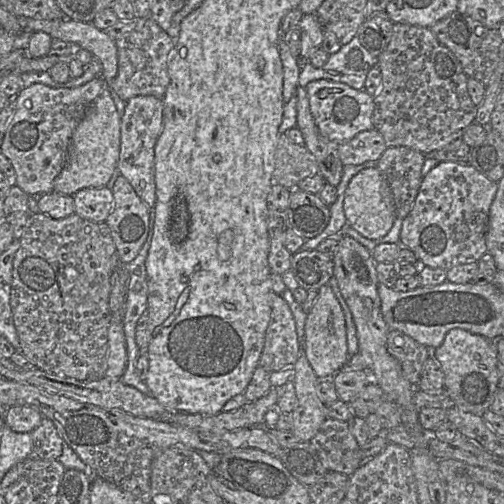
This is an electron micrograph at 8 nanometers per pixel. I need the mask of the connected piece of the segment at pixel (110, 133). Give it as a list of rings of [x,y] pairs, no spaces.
[[[105,88],[87,109],[85,116],[72,135],[66,163],[54,181],[52,192],[73,196],[85,188],[102,188],[110,180],[117,167],[121,143],[121,117]]]

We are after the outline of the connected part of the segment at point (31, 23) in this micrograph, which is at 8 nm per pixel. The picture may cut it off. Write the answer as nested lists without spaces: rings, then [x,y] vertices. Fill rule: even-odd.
[[[18,16],[24,31],[44,31],[54,39],[75,43],[97,56],[102,62],[101,76],[111,81],[118,72],[118,51],[115,40],[91,22],[67,19],[38,19]]]

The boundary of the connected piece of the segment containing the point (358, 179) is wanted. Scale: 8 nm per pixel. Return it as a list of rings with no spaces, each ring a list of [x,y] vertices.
[[[377,167],[359,171],[350,180],[344,194],[346,224],[368,239],[384,237],[396,219],[396,208],[391,188]]]

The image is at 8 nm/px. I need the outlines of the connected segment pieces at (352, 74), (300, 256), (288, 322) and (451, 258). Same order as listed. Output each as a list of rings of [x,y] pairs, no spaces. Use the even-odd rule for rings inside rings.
[[[354,36],[338,52],[331,54],[323,67],[316,68],[310,62],[306,63],[299,74],[299,86],[305,88],[311,81],[328,79],[356,90],[365,90],[367,74],[376,64],[377,57],[363,47],[358,36]]]
[[[317,249],[299,250],[292,255],[291,270],[299,284],[306,291],[319,290],[328,284],[333,274],[333,257]]]
[[[270,293],[271,319],[259,366],[268,372],[294,367],[299,357],[299,340],[295,320],[284,298]]]
[[[438,162],[423,177],[414,205],[402,221],[401,246],[406,246],[413,251],[419,265],[442,268],[446,271],[460,263],[479,261],[483,254],[487,252],[488,215],[497,189],[497,182],[488,179],[469,163]]]

